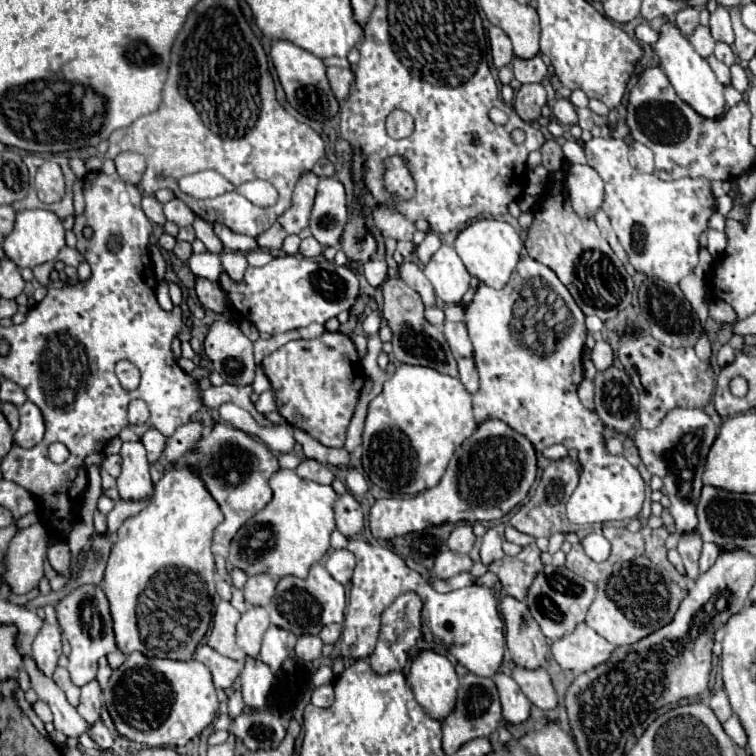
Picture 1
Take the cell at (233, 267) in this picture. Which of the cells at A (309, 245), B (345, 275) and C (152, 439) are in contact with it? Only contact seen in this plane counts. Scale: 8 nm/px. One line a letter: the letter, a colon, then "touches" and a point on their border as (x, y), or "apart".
A: apart
B: touches (232, 278)
C: apart

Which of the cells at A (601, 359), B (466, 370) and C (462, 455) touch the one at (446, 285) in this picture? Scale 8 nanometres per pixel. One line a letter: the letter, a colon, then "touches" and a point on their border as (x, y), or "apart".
A: apart
B: apart
C: apart

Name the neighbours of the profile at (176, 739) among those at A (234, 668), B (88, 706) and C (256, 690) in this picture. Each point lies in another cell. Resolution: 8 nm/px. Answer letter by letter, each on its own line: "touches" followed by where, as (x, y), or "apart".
A: touches (208, 669)
B: touches (102, 697)
C: apart

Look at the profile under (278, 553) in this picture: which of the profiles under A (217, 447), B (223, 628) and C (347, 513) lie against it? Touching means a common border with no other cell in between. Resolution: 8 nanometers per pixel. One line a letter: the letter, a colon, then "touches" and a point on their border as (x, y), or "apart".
A: touches (258, 510)
B: apart
C: touches (333, 513)

